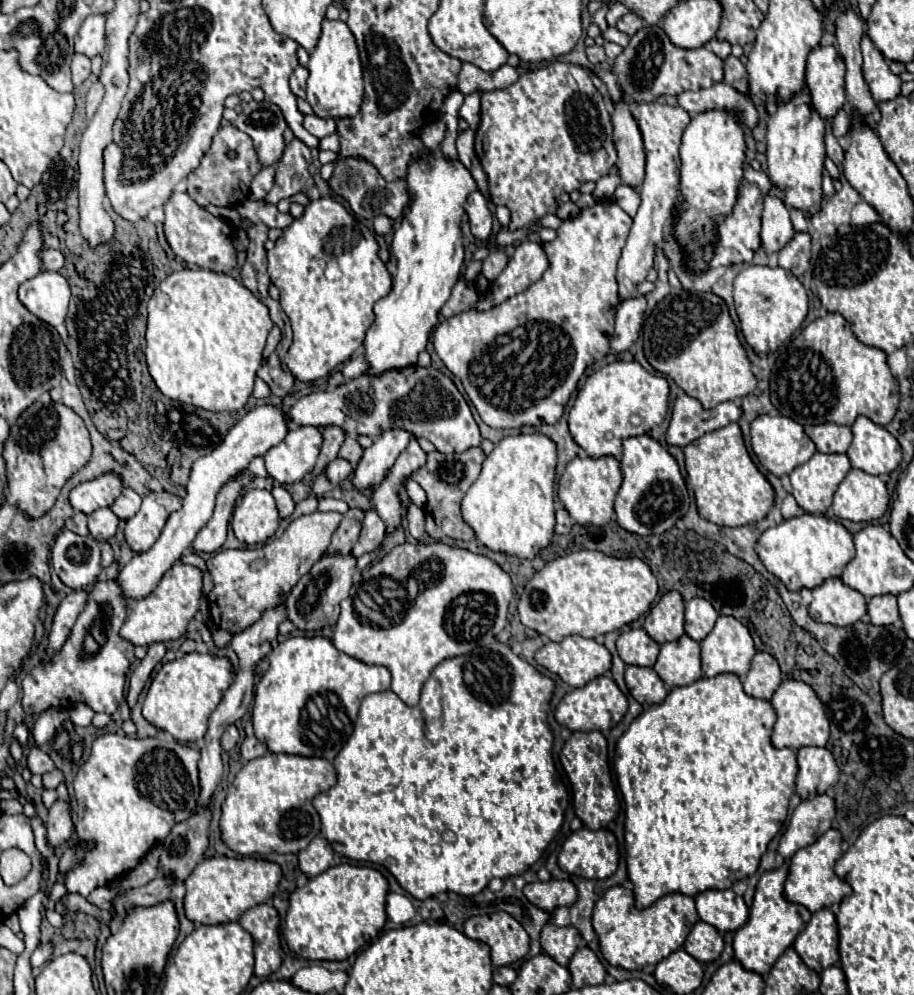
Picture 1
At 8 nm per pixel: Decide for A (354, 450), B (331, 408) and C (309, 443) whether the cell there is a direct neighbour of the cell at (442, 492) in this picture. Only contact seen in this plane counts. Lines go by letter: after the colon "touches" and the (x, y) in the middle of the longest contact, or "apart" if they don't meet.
A: apart
B: touches (455, 453)
C: apart

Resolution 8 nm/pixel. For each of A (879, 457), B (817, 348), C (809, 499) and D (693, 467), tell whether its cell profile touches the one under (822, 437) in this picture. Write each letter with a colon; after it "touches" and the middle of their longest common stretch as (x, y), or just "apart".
A: touches (851, 439)
B: touches (829, 421)
C: touches (831, 452)
D: apart

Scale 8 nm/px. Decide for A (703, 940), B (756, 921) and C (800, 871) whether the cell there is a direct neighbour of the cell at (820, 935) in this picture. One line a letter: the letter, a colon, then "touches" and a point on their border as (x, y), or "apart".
A: apart
B: touches (803, 929)
C: touches (823, 908)

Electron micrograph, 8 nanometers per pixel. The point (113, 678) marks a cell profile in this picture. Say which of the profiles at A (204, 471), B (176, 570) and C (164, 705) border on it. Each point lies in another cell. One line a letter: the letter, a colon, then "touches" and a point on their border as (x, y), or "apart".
A: touches (120, 591)
B: touches (122, 625)
C: apart

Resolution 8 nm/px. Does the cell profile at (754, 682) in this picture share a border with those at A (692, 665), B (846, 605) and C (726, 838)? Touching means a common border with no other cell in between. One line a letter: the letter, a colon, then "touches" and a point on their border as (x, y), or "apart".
A: apart
B: apart
C: touches (750, 694)

